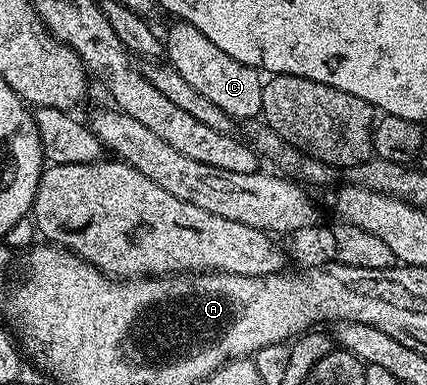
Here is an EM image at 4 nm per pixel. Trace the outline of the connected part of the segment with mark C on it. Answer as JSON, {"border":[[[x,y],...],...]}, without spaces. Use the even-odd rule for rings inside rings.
{"border":[[[183,21],[173,22],[173,27],[166,34],[166,59],[178,73],[182,73],[193,89],[198,89],[202,97],[207,97],[222,109],[222,113],[231,116],[234,121],[247,121],[257,118],[263,112],[262,93],[265,80],[257,68],[242,65],[234,61],[230,53],[222,53],[206,33],[194,29],[194,25]]]}

